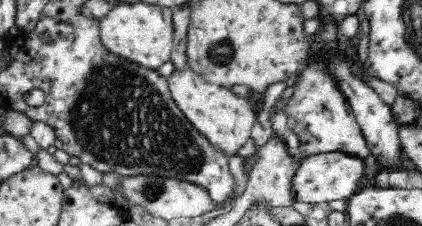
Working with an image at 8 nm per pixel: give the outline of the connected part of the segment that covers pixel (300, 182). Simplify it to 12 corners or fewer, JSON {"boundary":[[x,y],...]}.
{"boundary":[[345,151],[304,157],[290,180],[299,201],[359,192],[365,159]]}

